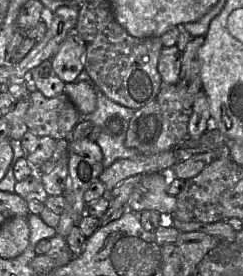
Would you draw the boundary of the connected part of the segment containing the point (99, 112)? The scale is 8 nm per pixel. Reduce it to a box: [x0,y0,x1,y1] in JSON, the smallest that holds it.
[75,69,132,129]

